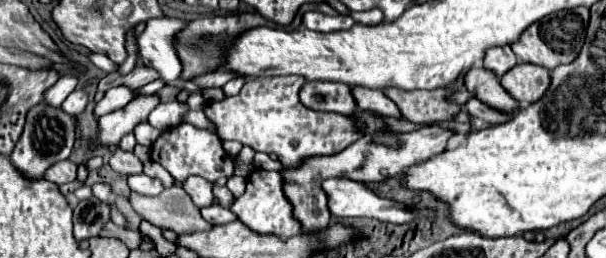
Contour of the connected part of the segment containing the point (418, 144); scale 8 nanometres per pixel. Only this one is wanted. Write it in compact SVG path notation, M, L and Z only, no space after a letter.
M441 126L433 128L419 128L409 134L401 134L403 146L401 148L385 148L383 144L369 144L369 140L357 140L349 148L333 156L313 156L305 158L297 168L283 168L279 174L283 176L283 192L293 206L293 216L301 224L301 232L315 234L329 226L331 212L325 206L325 192L321 190L321 180L331 176L343 176L357 182L381 182L389 176L397 176L411 168L411 164L425 162L447 148L449 138L455 136L453 130L445 130Z

